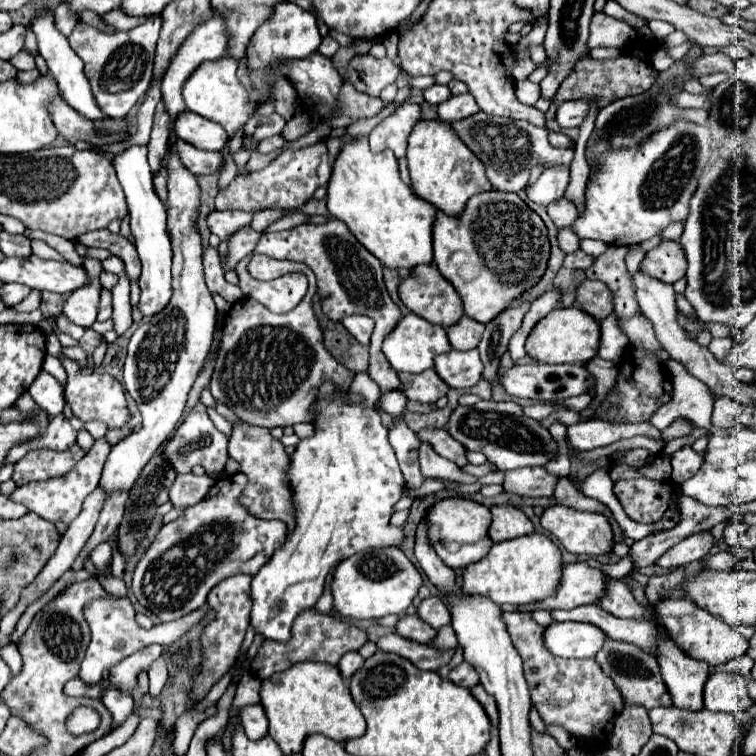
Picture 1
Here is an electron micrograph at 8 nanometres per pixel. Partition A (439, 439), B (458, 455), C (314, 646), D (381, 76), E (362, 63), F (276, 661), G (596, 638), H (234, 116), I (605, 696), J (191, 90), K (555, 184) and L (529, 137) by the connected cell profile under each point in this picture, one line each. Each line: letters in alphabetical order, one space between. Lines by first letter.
A B
C F
D E
G
H J
I
K
L

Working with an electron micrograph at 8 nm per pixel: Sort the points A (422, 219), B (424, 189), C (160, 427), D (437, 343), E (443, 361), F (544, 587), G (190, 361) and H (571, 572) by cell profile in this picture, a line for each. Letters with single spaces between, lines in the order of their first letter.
A
B
C G
D
E
F
H

